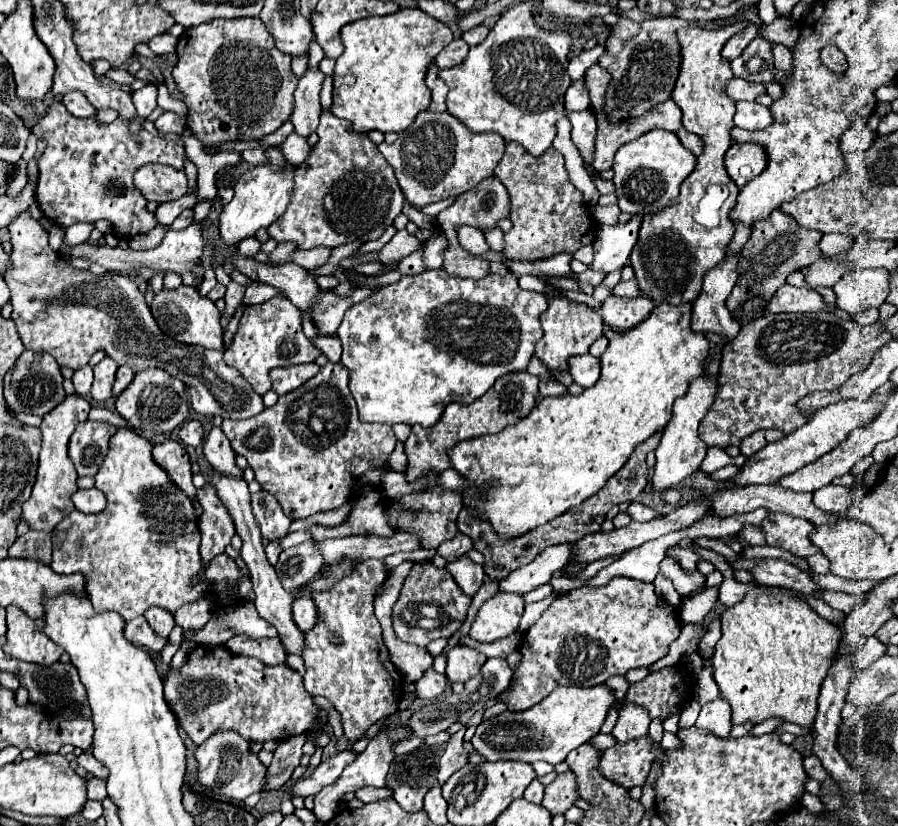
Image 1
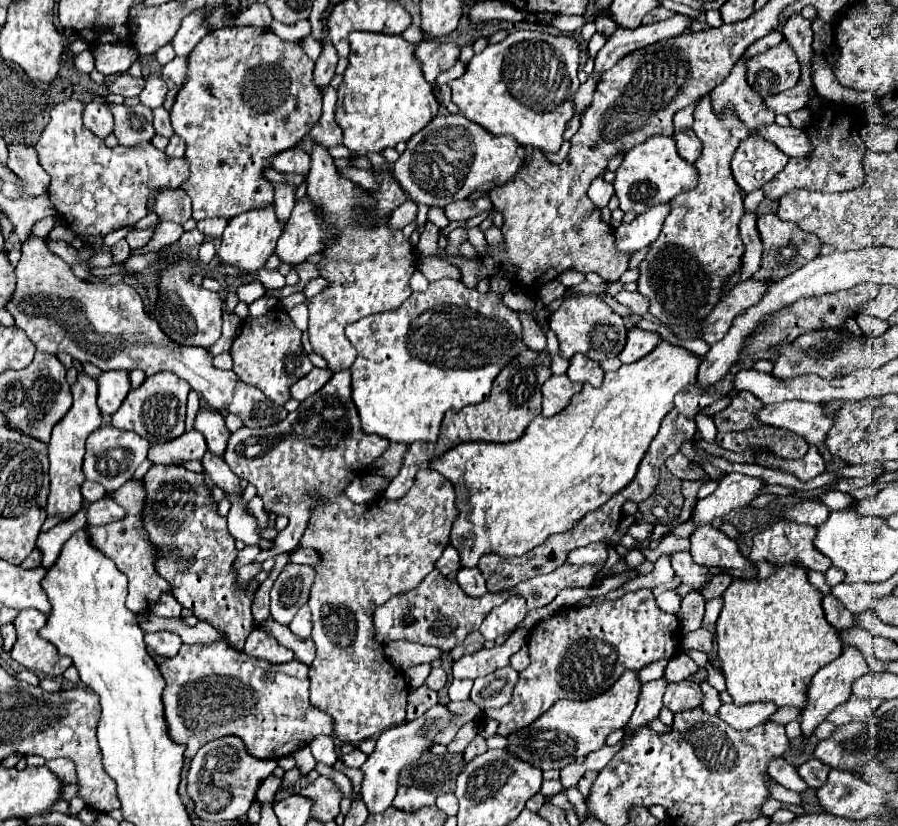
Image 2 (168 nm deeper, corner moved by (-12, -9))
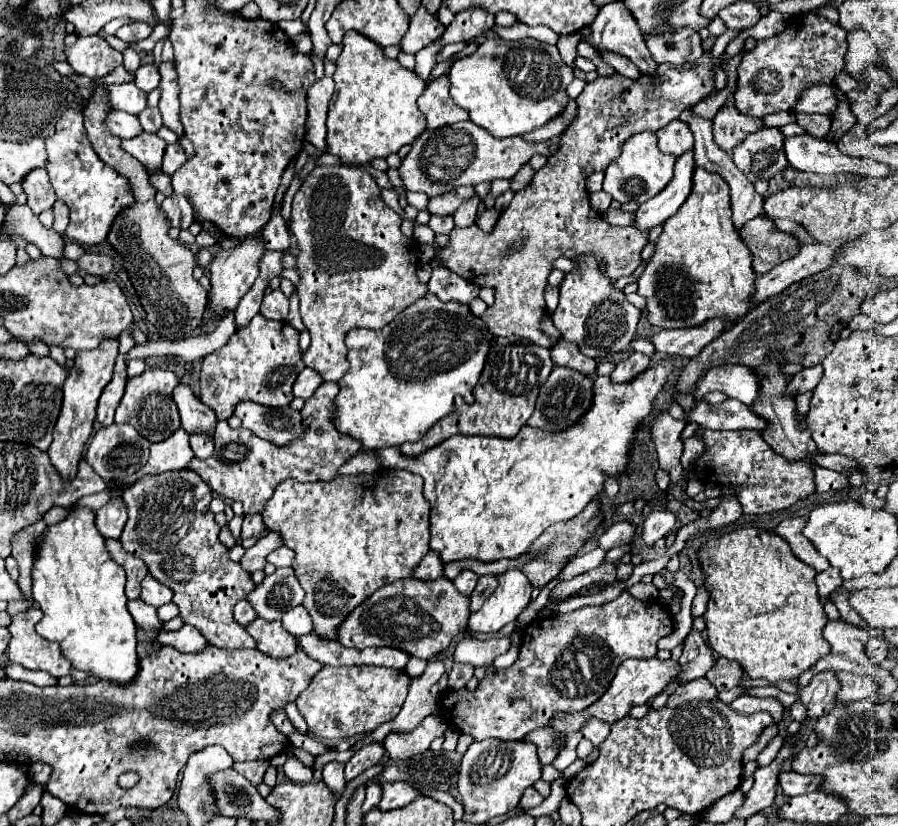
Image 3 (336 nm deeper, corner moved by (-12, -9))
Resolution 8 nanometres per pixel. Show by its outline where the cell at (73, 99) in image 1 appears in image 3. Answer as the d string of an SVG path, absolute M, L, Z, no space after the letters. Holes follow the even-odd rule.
M111 111L107 117L107 125L109 125L109 131L119 139L133 139L143 131L139 117L125 111Z

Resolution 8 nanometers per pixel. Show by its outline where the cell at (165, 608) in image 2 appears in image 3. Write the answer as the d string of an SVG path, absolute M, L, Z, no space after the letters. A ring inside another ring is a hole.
M147 575L141 581L141 599L153 607L161 607L173 599L173 591L159 581L155 581L151 575Z

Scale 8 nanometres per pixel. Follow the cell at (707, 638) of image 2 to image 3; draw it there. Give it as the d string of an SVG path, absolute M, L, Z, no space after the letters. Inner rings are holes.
M719 657L717 665L705 675L717 691L725 691L725 689L733 689L739 685L741 677L743 677L743 667L737 661L729 661Z

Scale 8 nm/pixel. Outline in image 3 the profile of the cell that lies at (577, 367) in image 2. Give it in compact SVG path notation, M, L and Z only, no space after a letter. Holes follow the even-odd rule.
M557 341L553 347L551 347L551 359L557 363L557 365L563 365L563 367L569 367L569 369L575 369L575 371L581 371L585 375L593 375L595 373L595 367L597 367L597 361L583 355L575 343L569 343L569 341Z

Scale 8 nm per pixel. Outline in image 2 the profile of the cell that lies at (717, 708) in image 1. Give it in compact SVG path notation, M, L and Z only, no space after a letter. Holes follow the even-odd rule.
M721 705L717 715L733 729L737 731L747 731L753 729L755 725L761 725L767 721L767 717L775 713L773 705L743 705L743 707L735 707L735 705Z

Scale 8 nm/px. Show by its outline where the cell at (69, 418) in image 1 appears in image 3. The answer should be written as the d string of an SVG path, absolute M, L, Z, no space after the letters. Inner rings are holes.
M101 341L101 345L93 351L79 351L75 357L75 365L69 371L69 377L63 383L63 407L61 407L61 415L55 423L53 443L47 451L53 467L63 475L63 479L71 479L77 475L77 465L79 465L81 453L93 431L97 399L99 399L103 387L111 381L117 351L119 351L119 341Z

